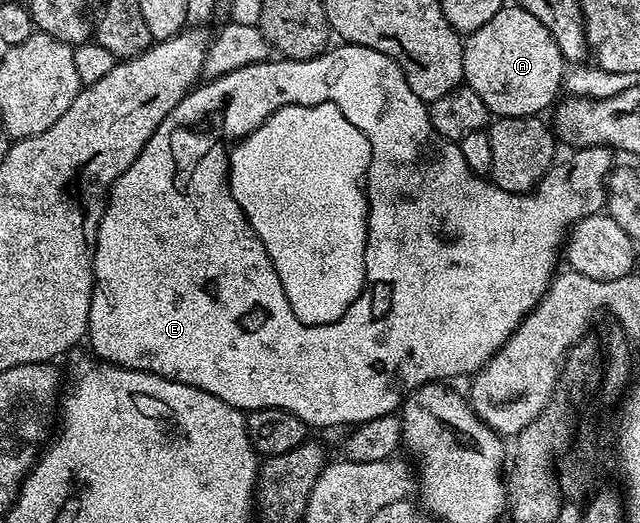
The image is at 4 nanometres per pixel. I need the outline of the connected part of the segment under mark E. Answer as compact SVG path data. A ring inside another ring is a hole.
M338 44L333 48L327 49L326 53L313 58L312 60L292 60L291 58L282 58L281 60L267 60L264 62L253 62L251 66L238 68L236 72L228 72L219 78L209 79L206 86L199 85L197 88L190 91L189 94L180 100L180 104L176 104L176 108L172 108L172 112L168 112L168 116L160 124L160 128L156 128L156 132L148 140L148 144L140 152L140 156L136 156L136 160L126 171L121 174L114 185L110 187L109 195L104 203L102 211L102 219L98 225L98 242L94 245L94 295L92 296L92 304L90 305L90 328L88 331L88 343L95 355L101 361L110 363L111 366L117 366L123 370L144 370L148 374L159 374L161 378L171 378L174 382L183 382L189 386L195 386L197 390L208 392L212 396L216 396L220 400L227 402L229 406L235 406L238 410L249 412L259 410L267 406L268 408L280 408L292 412L296 416L300 416L300 420L306 422L307 427L314 426L348 426L347 428L355 428L361 424L374 421L378 417L393 415L395 411L401 407L406 395L414 390L419 390L420 387L427 384L438 384L442 378L458 378L461 374L474 376L487 361L502 345L508 341L513 332L526 318L526 315L533 311L534 307L545 295L546 289L550 286L556 275L556 271L560 266L560 255L564 250L564 243L575 222L584 220L588 216L599 213L607 205L607 179L612 170L616 166L615 151L609 146L584 146L573 151L574 155L567 160L566 163L555 164L550 167L550 171L542 177L540 184L531 193L528 194L513 194L512 192L504 192L498 186L494 185L493 181L487 180L485 177L479 176L473 170L468 168L468 164L464 160L464 156L460 152L457 142L447 142L439 138L438 134L432 128L432 120L427 103L422 102L416 92L412 92L412 88L408 88L408 80L404 80L404 72L393 62L388 56L384 56L380 52L376 52L372 48L364 48L363 46L352 46L349 44ZM321 102L331 102L336 104L336 108L340 108L340 112L344 112L344 116L348 116L348 120L352 120L352 124L356 124L356 128L360 128L360 132L364 132L364 136L368 136L370 141L370 169L368 171L368 229L364 234L364 265L366 268L367 283L360 297L354 301L348 308L348 312L344 312L344 316L340 320L336 320L327 326L306 326L300 320L296 320L296 316L292 312L292 308L288 304L288 296L284 296L284 288L280 284L280 276L276 276L276 268L272 264L272 260L268 256L268 252L264 248L264 244L256 236L256 232L250 226L250 221L246 219L244 211L238 207L233 196L228 193L228 145L237 143L239 140L249 136L254 129L260 124L264 124L268 120L270 114L275 114L278 111L280 104L287 106L315 106Z

